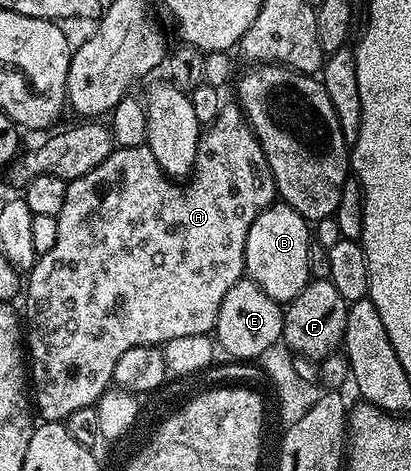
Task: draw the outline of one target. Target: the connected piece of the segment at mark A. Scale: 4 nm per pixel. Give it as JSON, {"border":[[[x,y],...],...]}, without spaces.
{"border":[[[223,104],[214,122],[201,130],[196,151],[194,172],[190,174],[186,185],[175,183],[166,176],[165,171],[158,167],[156,155],[148,146],[115,148],[114,152],[104,159],[88,175],[80,175],[75,181],[69,182],[64,195],[64,207],[58,212],[56,227],[56,243],[50,251],[39,256],[33,269],[29,270],[30,282],[25,282],[26,315],[24,321],[28,326],[28,381],[32,386],[32,401],[41,420],[63,422],[66,417],[89,405],[97,406],[98,401],[111,388],[116,359],[124,355],[124,351],[132,351],[132,347],[145,345],[165,346],[172,339],[185,337],[205,337],[214,333],[216,319],[220,315],[220,303],[224,303],[224,295],[228,295],[228,287],[232,283],[243,280],[246,260],[244,247],[248,243],[248,227],[256,223],[261,213],[275,204],[276,190],[274,176],[269,169],[268,159],[261,149],[257,136],[250,130],[245,114],[237,104]]]}

